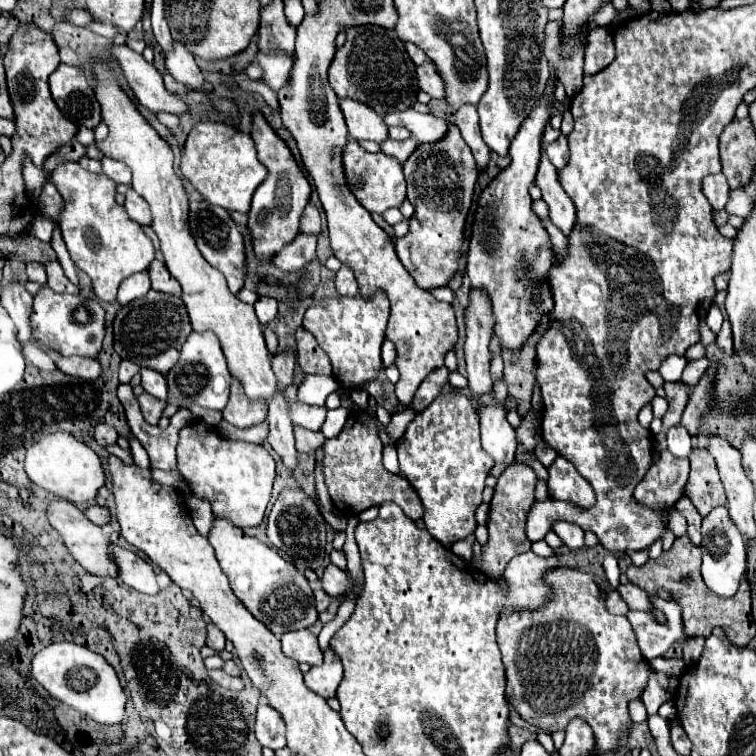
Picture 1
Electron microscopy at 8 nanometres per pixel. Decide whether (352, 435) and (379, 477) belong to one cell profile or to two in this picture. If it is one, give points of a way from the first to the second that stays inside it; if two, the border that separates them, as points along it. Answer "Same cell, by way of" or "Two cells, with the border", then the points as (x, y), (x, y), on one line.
Same cell, by way of (368, 455)

